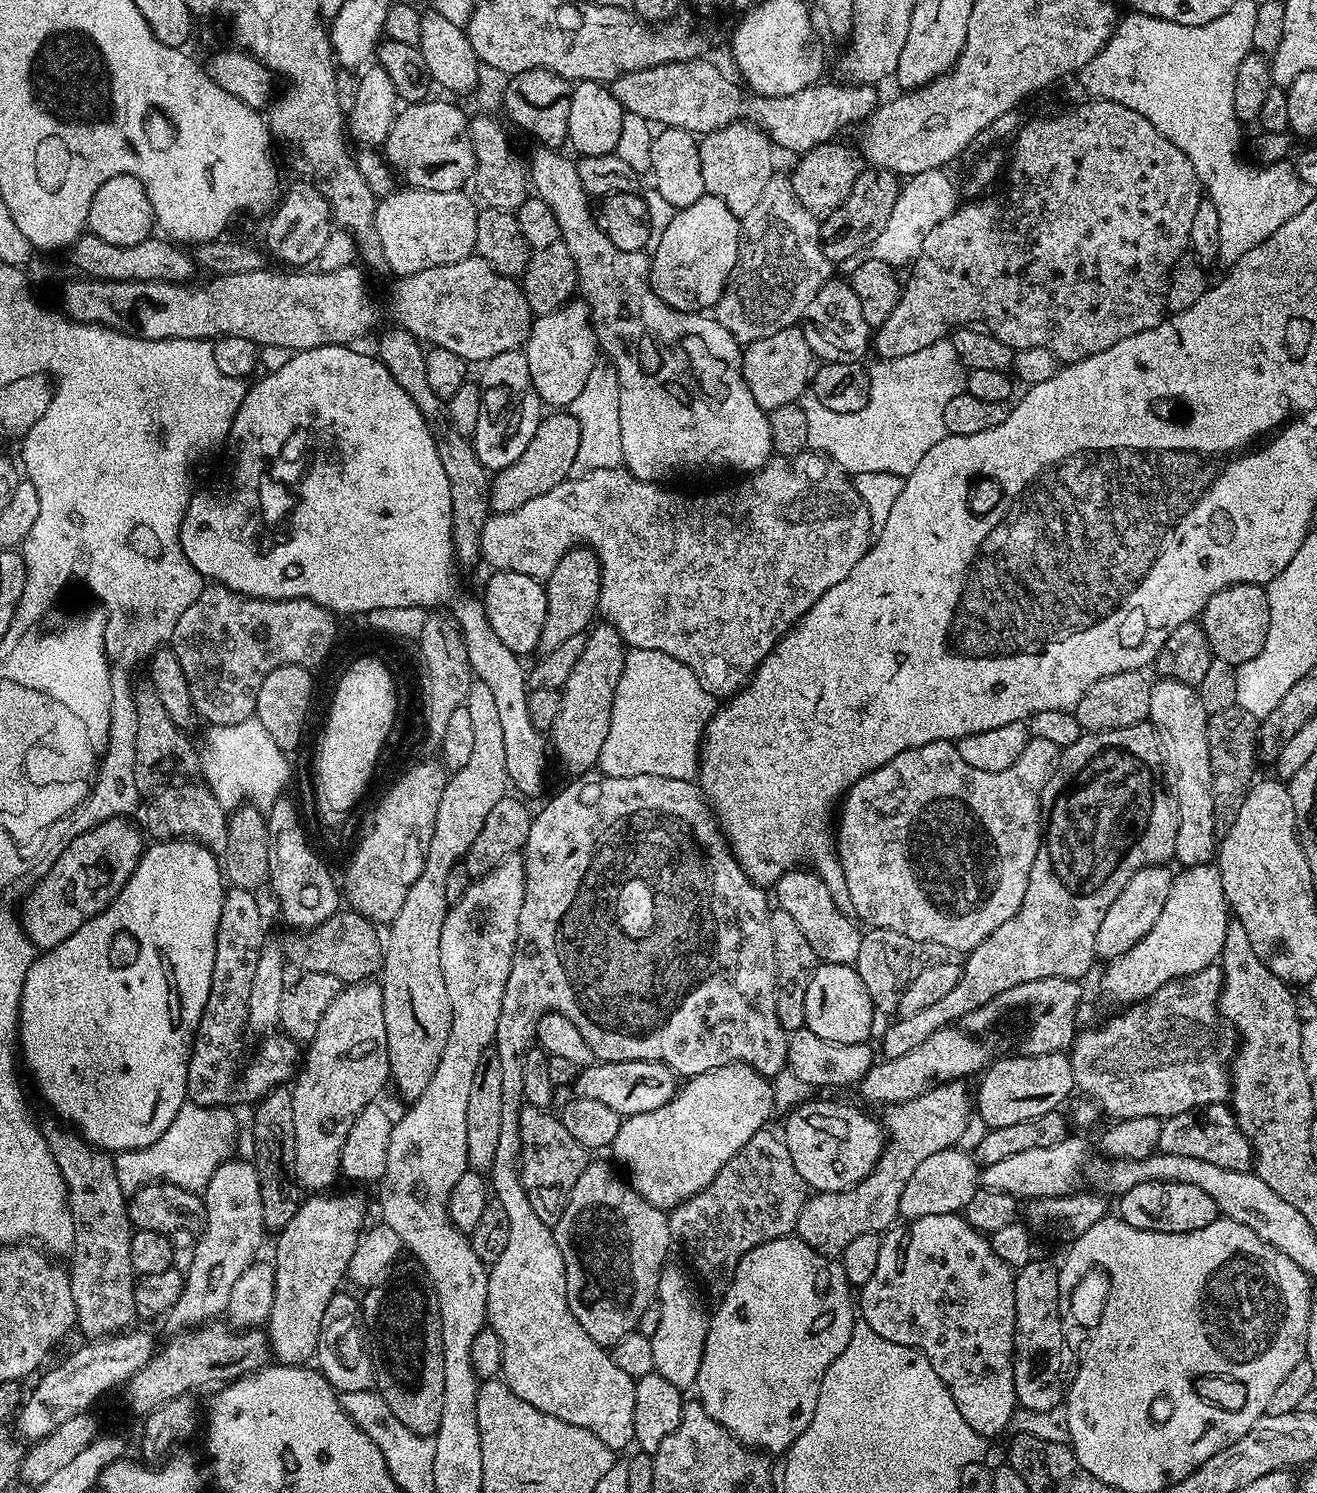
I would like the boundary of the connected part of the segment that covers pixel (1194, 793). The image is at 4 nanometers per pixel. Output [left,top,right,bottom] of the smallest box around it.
[1148,678,1218,866]

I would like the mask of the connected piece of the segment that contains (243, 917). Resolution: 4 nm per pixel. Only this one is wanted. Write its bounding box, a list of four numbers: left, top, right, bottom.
[187,887,302,1108]

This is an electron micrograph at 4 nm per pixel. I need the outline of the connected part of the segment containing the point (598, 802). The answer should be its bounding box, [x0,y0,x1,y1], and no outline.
[486,774,790,1450]

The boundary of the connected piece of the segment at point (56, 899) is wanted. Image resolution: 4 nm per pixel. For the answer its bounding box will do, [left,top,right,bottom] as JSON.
[18,818,146,949]

